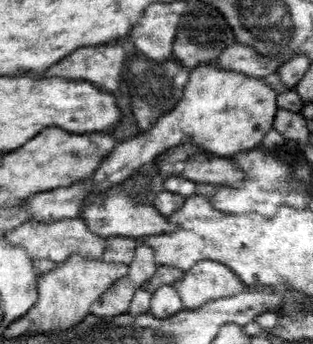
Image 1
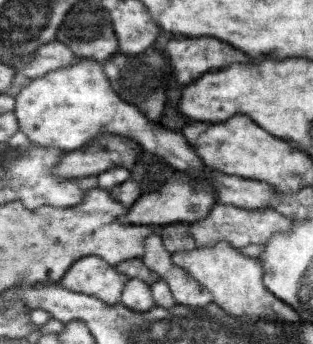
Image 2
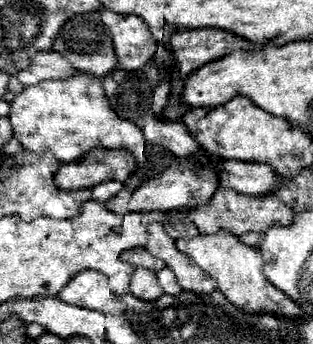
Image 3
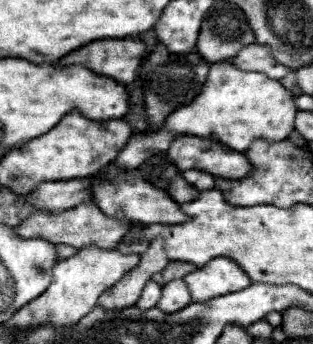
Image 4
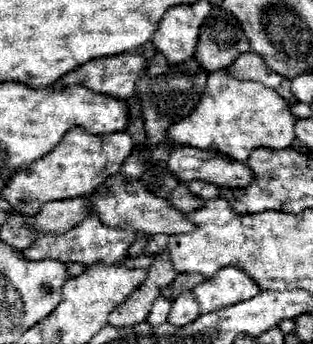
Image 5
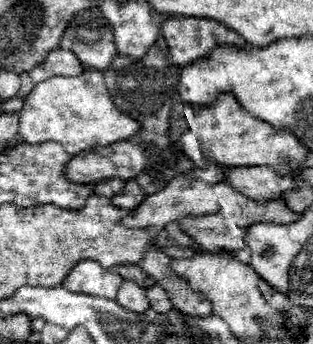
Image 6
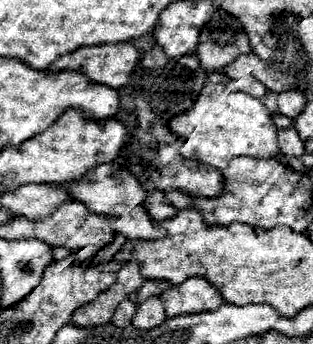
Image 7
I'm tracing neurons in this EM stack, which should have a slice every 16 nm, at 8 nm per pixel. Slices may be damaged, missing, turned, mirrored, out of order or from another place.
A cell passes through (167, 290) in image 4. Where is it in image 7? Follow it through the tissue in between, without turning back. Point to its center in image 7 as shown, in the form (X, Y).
(150, 314)

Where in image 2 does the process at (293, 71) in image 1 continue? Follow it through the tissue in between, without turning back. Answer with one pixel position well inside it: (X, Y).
(1, 75)

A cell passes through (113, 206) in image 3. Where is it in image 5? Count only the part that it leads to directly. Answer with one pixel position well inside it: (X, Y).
(183, 200)

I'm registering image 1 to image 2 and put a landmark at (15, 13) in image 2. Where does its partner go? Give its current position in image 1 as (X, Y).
(274, 13)

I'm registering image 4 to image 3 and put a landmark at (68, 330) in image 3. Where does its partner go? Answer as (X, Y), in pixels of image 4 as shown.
(243, 316)

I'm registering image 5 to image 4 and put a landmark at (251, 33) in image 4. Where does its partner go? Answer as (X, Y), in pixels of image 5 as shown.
(247, 40)

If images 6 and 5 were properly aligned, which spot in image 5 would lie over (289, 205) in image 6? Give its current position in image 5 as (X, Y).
(27, 243)

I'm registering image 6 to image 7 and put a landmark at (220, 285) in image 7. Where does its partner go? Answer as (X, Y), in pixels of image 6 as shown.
(67, 268)

